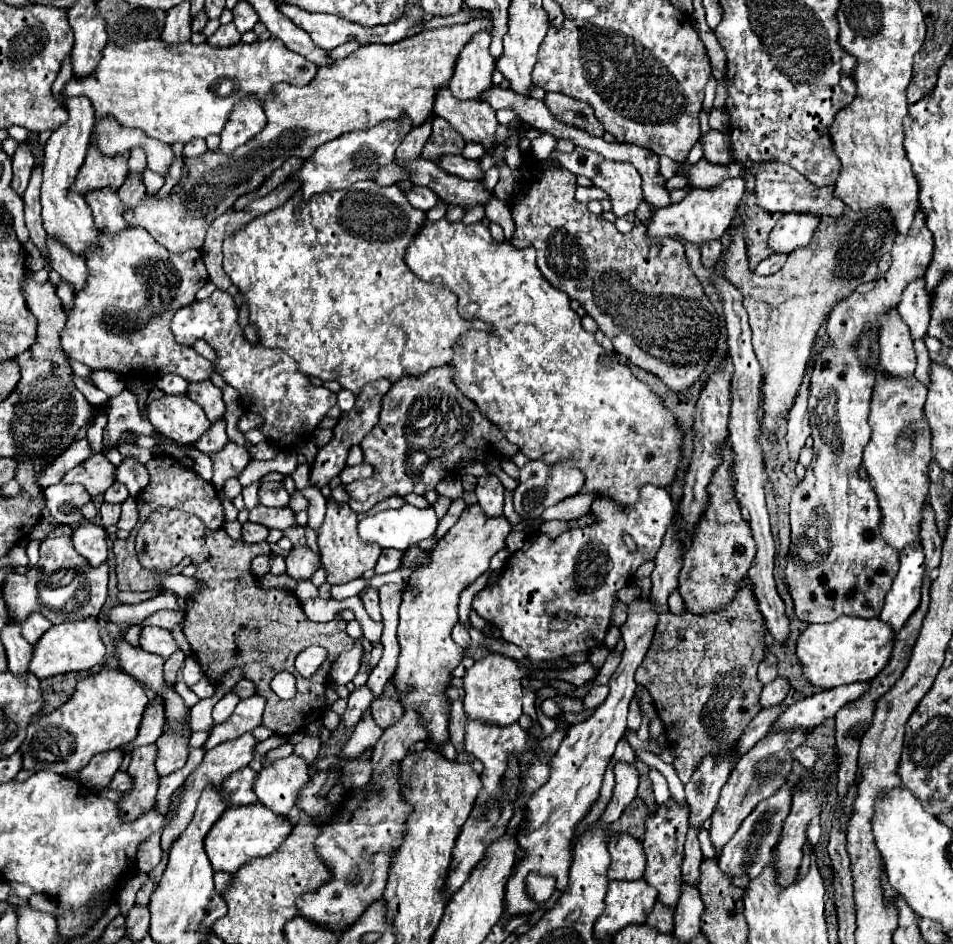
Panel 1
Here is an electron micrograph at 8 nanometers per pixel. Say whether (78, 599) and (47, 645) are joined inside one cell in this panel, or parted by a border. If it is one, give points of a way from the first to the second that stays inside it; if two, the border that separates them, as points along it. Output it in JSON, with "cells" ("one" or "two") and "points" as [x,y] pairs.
{"cells":"two","points":[[53,625],[60,625],[61,623],[64,623],[68,620],[79,620],[87,617],[98,618]]}

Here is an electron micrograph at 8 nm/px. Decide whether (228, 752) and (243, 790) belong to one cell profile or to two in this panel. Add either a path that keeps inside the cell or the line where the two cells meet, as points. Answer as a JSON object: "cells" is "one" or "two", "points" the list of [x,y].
{"cells":"two","points":[[222,786],[224,780],[228,778],[230,774],[233,774],[235,771],[241,770],[243,767],[249,766]]}

